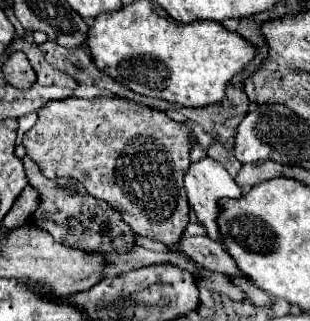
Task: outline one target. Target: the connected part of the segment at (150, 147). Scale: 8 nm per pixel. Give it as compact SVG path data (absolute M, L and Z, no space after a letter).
M71 97L71 99L61 99L61 101L49 101L45 107L39 109L39 121L25 133L23 137L23 145L27 149L27 155L39 165L41 173L47 177L47 179L57 179L57 177L71 177L71 179L77 179L79 183L85 185L87 193L95 199L103 199L107 201L115 211L121 213L121 219L131 225L131 229L137 233L137 235L143 235L143 237L149 237L149 239L155 239L155 241L161 241L165 245L173 245L181 239L187 223L189 223L189 201L185 197L185 185L183 185L183 173L187 173L189 165L191 165L191 159L189 159L189 147L191 147L191 139L193 139L193 131L187 129L185 125L173 121L167 117L167 113L163 111L155 111L155 109L149 109L149 107L143 107L135 101L129 101L129 99L79 99L79 97Z

